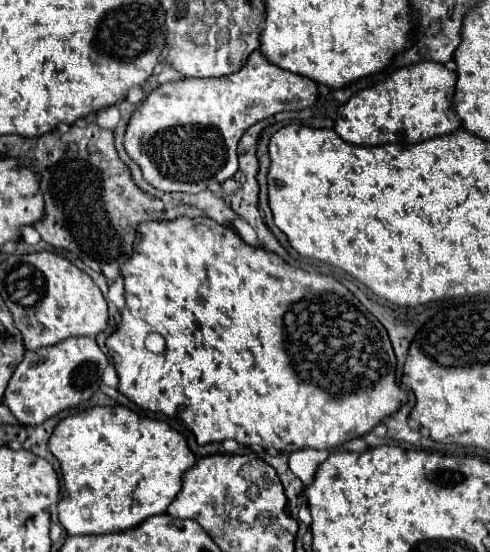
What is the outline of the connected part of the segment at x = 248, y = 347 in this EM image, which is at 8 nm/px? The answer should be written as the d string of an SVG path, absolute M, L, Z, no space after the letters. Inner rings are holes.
M179 216L175 220L139 224L133 254L129 256L129 260L125 260L125 264L121 264L121 276L125 284L125 308L117 330L107 338L107 348L119 376L117 390L143 410L161 412L171 418L181 418L187 424L187 428L195 434L197 444L223 442L225 438L233 438L235 442L245 446L259 444L265 450L277 450L285 454L301 448L331 450L335 446L341 446L353 438L367 434L371 428L375 428L387 416L395 414L401 408L401 404L407 402L407 392L401 390L395 382L397 360L385 326L381 326L381 322L339 280L319 272L295 268L275 252L269 252L261 246L249 246L233 228L221 226L211 218ZM151 332L159 332L165 340L165 349L161 354L149 352L145 348L145 338Z

